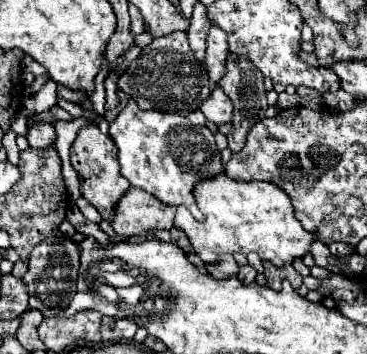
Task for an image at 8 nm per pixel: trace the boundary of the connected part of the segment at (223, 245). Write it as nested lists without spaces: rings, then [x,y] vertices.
[[[226,173],[216,177],[204,177],[194,187],[194,199],[198,209],[204,213],[204,221],[194,221],[186,207],[176,209],[174,227],[178,227],[192,243],[196,257],[204,263],[216,263],[222,253],[258,253],[262,261],[270,261],[276,267],[292,263],[310,249],[310,241],[316,239],[304,231],[300,221],[294,217],[290,197],[274,183],[266,181],[234,181]]]

